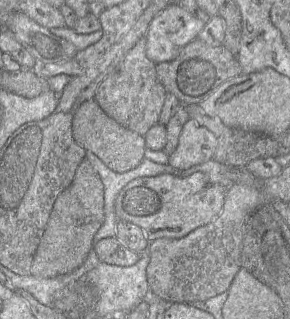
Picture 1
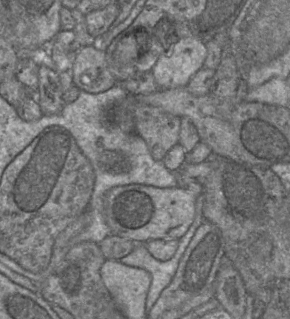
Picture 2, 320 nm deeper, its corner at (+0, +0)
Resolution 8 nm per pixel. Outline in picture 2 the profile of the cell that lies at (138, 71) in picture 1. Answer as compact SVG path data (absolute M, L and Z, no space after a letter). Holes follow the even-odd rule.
M140 104L135 110L135 134L142 137L155 160L162 161L168 151L179 144L180 118L160 108Z

